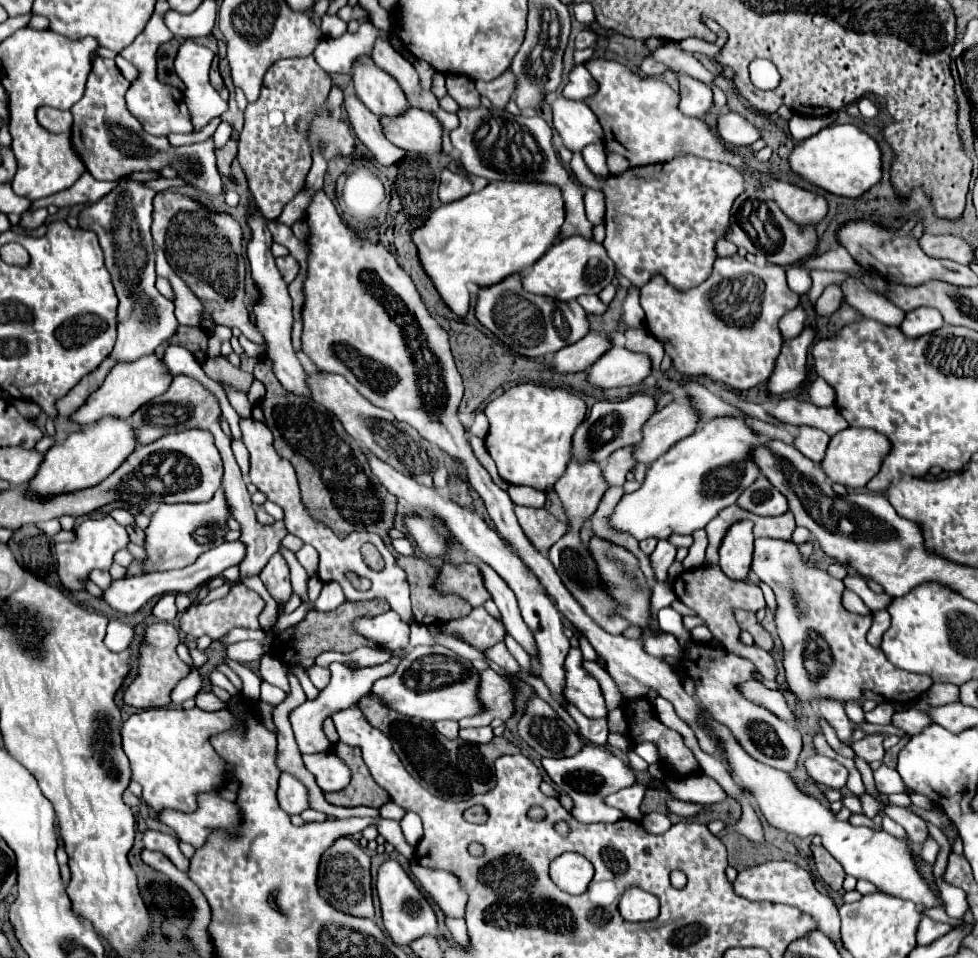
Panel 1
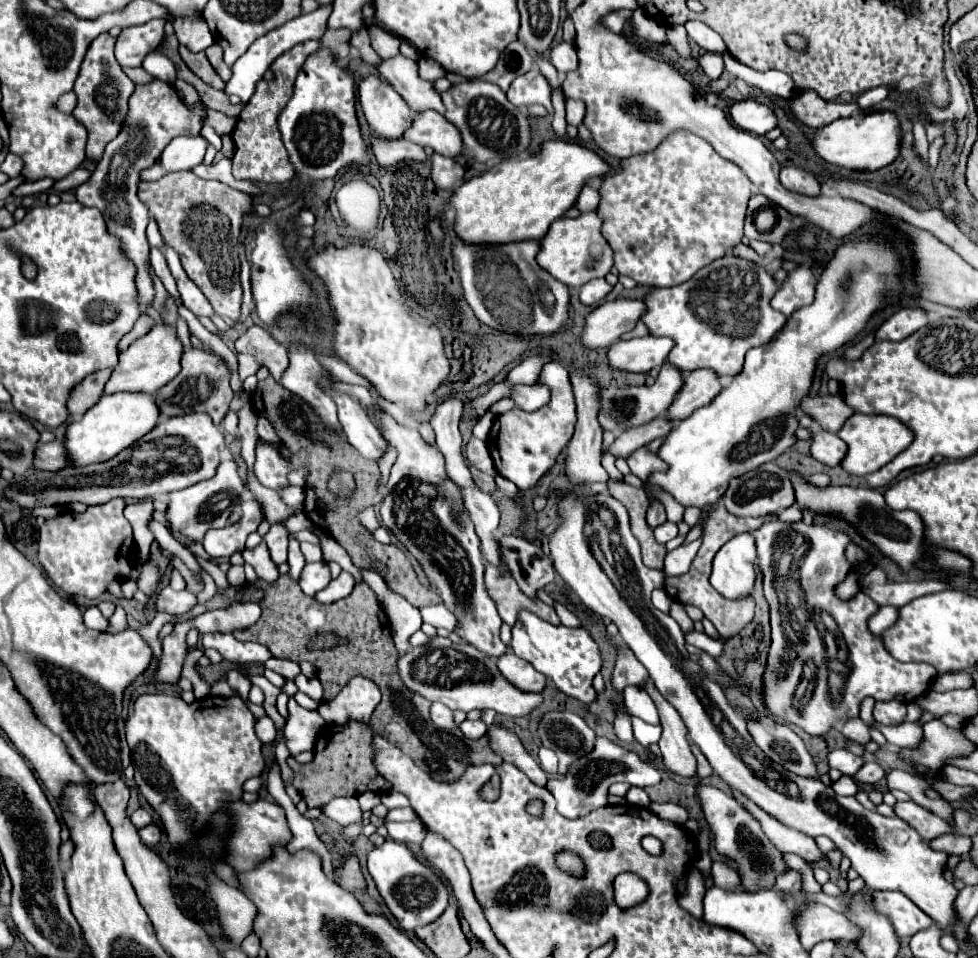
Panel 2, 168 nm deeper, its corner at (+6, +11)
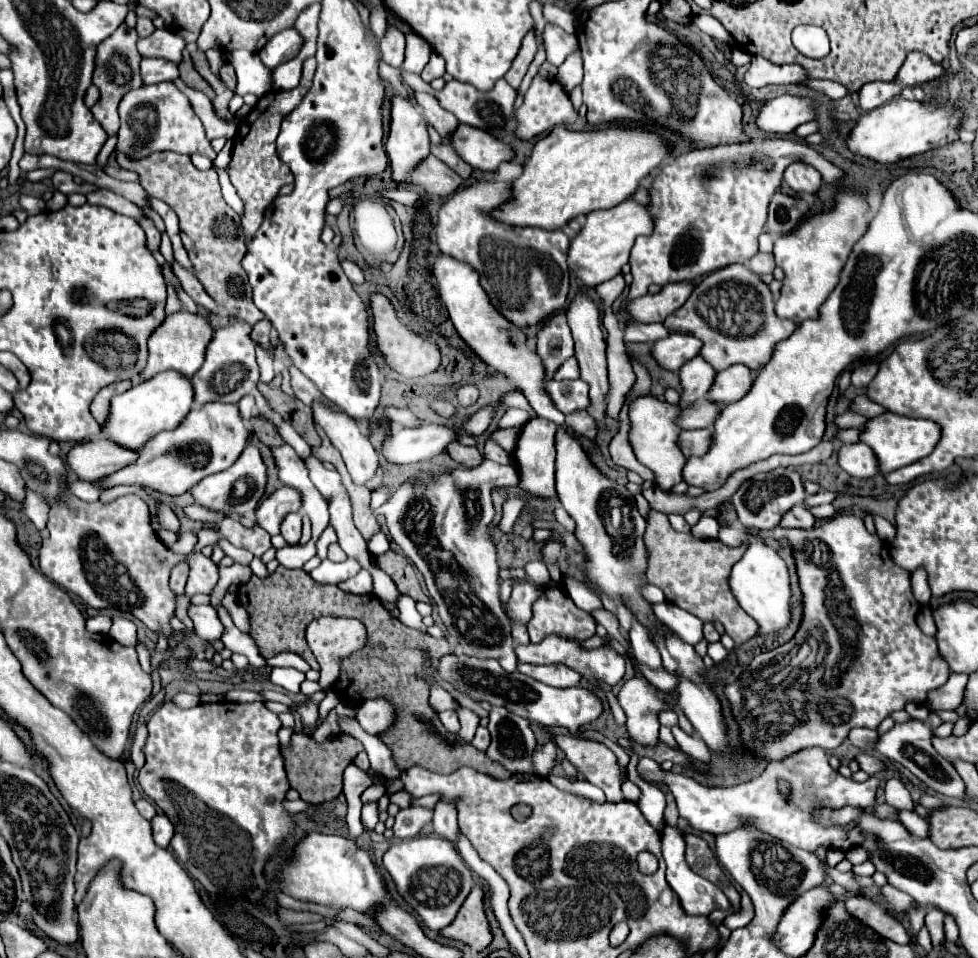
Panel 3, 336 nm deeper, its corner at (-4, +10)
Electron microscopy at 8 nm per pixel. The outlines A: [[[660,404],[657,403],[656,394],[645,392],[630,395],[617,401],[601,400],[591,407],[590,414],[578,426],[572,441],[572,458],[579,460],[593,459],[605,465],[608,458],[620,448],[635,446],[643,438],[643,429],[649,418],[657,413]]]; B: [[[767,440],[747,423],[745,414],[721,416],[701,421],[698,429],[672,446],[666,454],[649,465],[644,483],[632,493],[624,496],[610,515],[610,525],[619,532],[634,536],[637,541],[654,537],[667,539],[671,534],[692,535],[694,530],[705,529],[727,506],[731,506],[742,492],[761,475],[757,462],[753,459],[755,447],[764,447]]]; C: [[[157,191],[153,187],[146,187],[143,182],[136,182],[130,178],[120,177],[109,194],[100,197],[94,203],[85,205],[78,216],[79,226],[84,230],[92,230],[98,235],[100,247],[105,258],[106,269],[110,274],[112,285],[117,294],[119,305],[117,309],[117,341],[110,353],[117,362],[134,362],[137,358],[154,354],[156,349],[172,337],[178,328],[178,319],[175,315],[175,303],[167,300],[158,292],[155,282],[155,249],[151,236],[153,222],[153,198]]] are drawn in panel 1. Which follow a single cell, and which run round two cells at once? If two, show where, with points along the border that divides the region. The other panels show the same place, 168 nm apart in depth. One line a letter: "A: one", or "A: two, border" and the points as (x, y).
A: one
B: one
C: one

